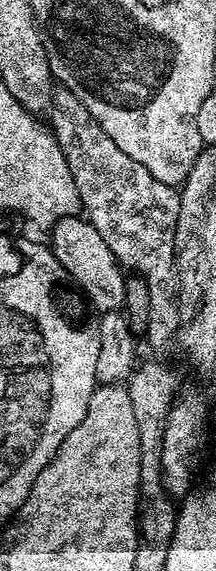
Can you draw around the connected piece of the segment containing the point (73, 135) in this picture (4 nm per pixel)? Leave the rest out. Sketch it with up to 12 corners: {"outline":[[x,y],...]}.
{"outline":[[52,91],[86,219],[149,288],[145,340],[179,335],[179,192]]}

